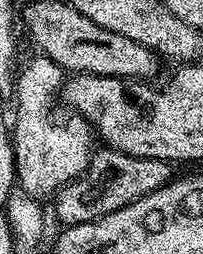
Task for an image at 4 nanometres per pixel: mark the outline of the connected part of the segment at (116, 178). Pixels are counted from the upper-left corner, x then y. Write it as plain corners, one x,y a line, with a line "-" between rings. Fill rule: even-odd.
96,150
92,154
85,177
67,184
54,196
55,215
60,219
60,224
72,227
78,223
100,219
172,182
172,164
163,159
133,157
120,151
102,150

